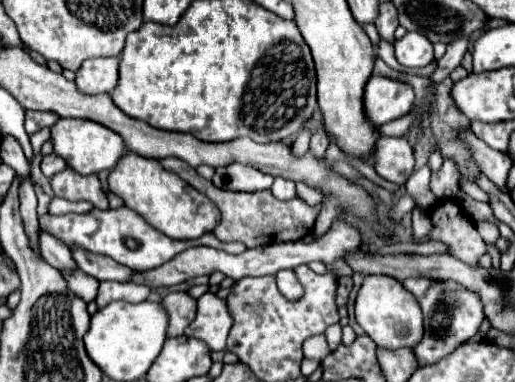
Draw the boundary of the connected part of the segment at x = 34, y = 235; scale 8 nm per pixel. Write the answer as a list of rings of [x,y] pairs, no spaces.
[[[22,178],[20,184],[20,214],[26,226],[26,234],[30,234],[30,246],[38,250],[38,216],[36,216],[36,194],[34,186],[28,178]]]

